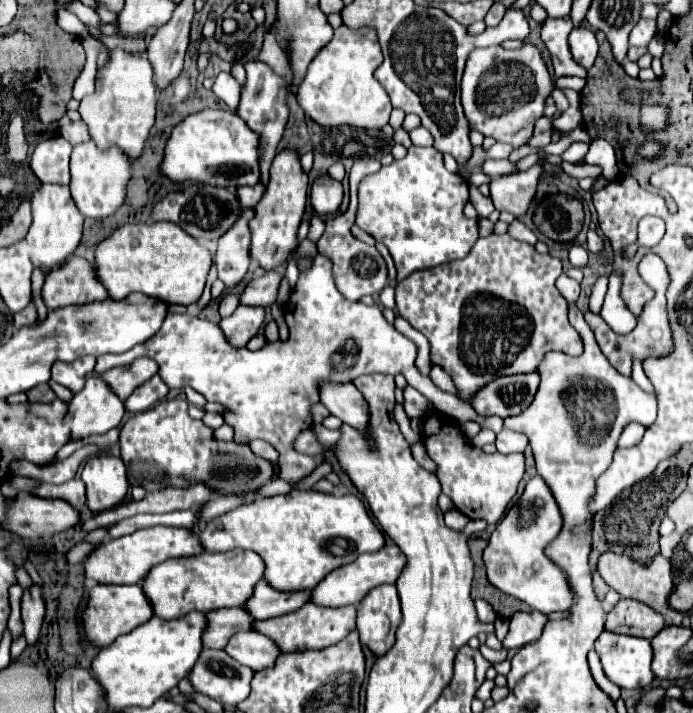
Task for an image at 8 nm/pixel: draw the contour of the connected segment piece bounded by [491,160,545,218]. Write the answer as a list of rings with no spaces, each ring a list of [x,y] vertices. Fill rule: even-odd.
[[[545,160],[535,162],[525,172],[515,172],[511,176],[503,176],[491,182],[491,198],[499,212],[511,212],[515,218],[523,218],[527,214],[529,204],[535,198],[537,182],[543,172]]]

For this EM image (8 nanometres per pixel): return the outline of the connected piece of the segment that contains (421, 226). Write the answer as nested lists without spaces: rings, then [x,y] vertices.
[[[411,146],[403,160],[395,160],[377,174],[363,178],[359,184],[357,226],[389,248],[397,266],[397,280],[403,280],[415,270],[459,260],[469,254],[479,232],[477,220],[463,216],[467,200],[467,180],[447,172],[443,156],[433,146]]]

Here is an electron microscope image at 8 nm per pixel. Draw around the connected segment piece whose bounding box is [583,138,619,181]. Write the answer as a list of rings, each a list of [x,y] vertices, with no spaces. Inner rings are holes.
[[[602,138],[593,141],[583,159],[584,165],[600,166],[603,169],[603,175],[609,181],[613,181],[619,175],[615,149]]]

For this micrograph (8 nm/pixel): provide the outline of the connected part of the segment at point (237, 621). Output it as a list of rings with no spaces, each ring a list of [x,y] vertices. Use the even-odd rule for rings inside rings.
[[[221,608],[219,612],[209,612],[209,626],[203,634],[205,648],[223,650],[231,636],[237,632],[251,632],[255,618],[245,608]]]

